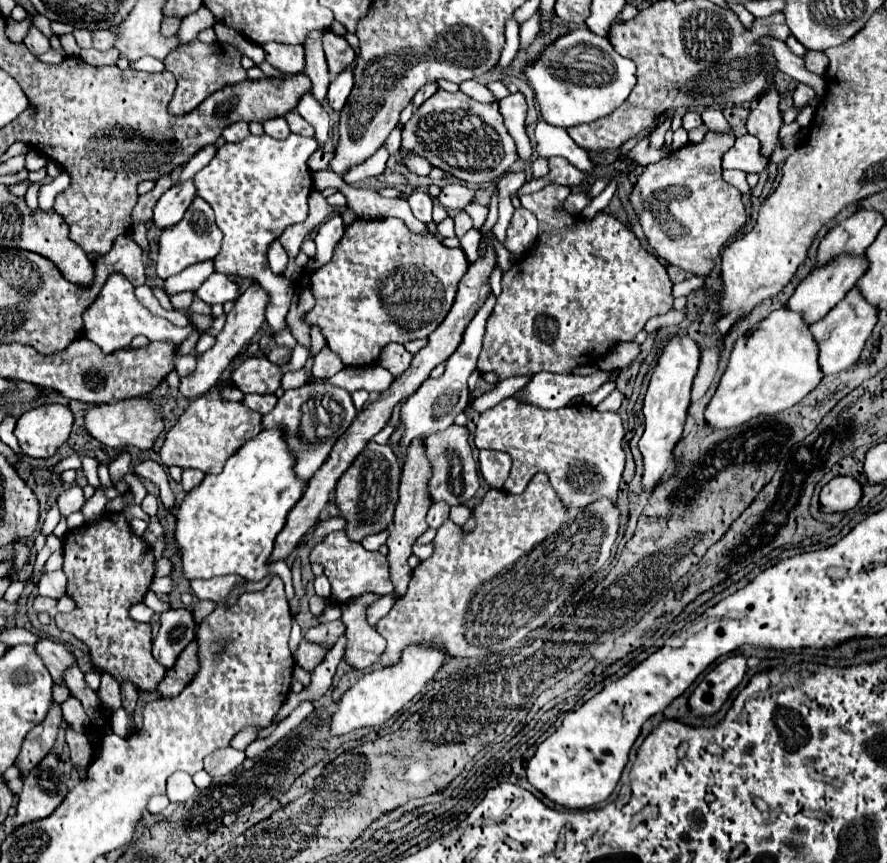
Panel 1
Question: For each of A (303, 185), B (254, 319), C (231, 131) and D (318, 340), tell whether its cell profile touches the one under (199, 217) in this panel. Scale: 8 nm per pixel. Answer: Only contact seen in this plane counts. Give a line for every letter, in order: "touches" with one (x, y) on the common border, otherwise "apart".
A: touches (215, 222)
B: apart
C: apart
D: apart

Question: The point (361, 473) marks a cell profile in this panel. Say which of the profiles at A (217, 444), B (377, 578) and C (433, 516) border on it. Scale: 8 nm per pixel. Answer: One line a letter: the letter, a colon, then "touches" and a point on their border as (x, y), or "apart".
A: apart
B: touches (349, 537)
C: apart

